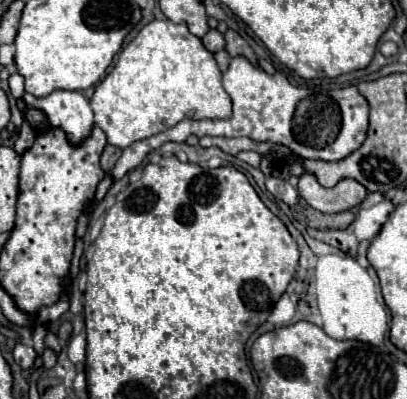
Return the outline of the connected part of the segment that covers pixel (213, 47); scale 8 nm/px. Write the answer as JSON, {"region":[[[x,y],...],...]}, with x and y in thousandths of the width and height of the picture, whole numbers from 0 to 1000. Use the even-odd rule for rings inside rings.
{"region":[[[514,75],[499,95],[499,110],[504,110],[504,120],[514,125],[514,130],[538,130],[538,125],[548,125],[553,120],[553,95],[533,80],[533,75]]]}

